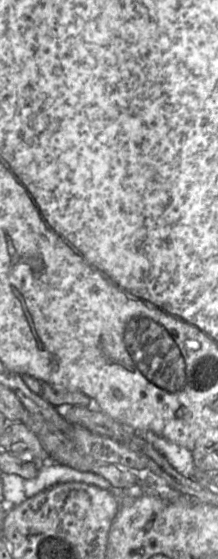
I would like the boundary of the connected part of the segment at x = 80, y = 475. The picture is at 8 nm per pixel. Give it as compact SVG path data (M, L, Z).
M50 461L41 464L36 477L25 480L25 496L31 498L50 487L67 482L82 482L102 489L112 490L111 483L100 475Z

